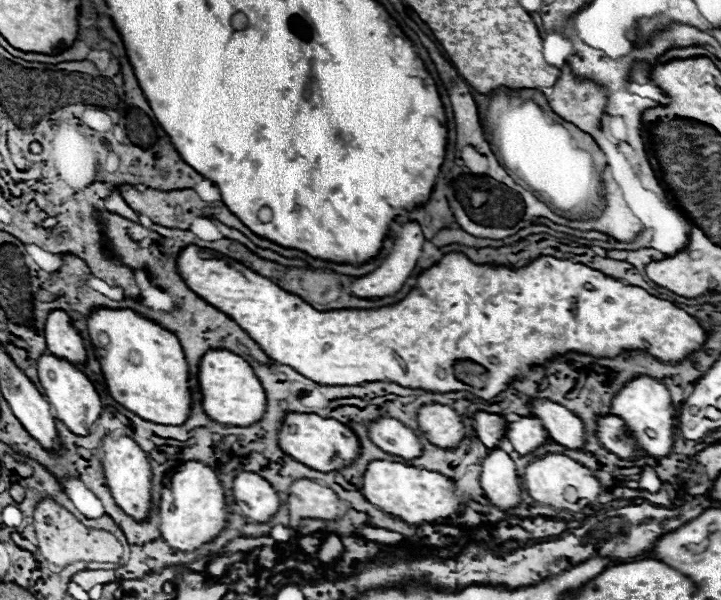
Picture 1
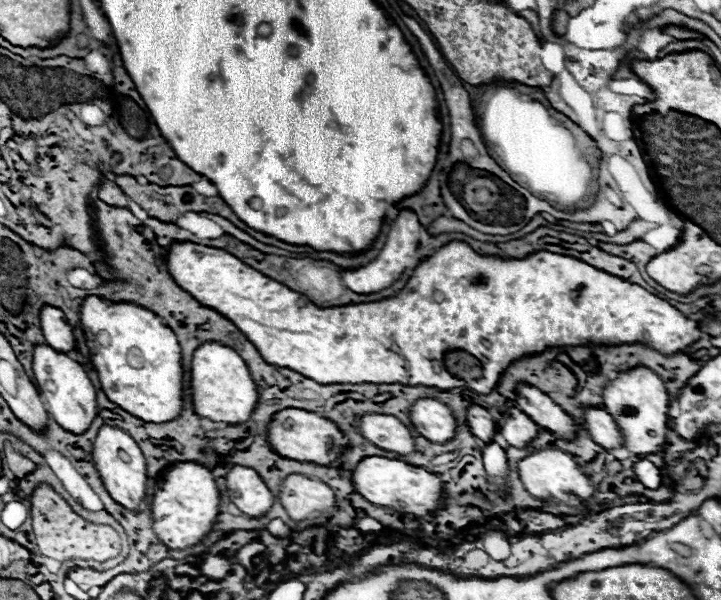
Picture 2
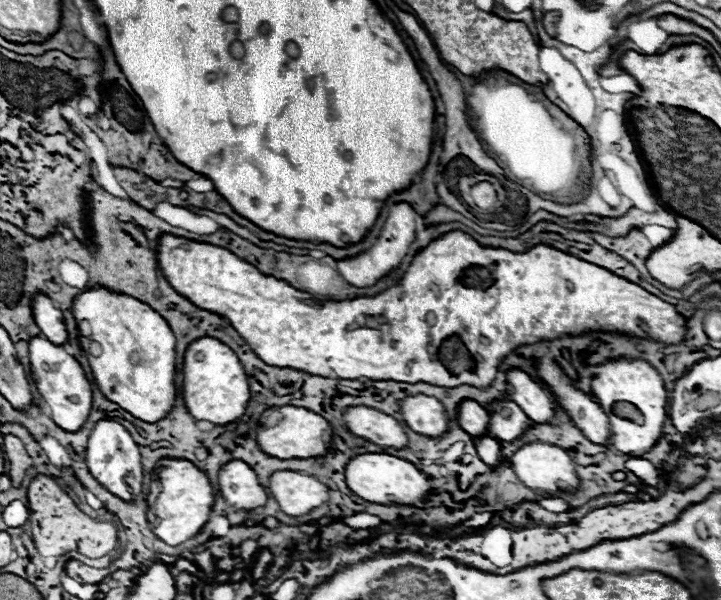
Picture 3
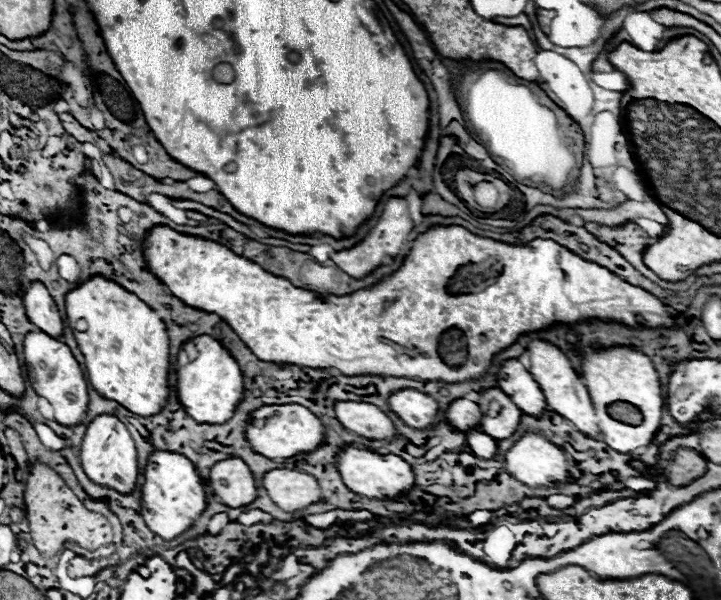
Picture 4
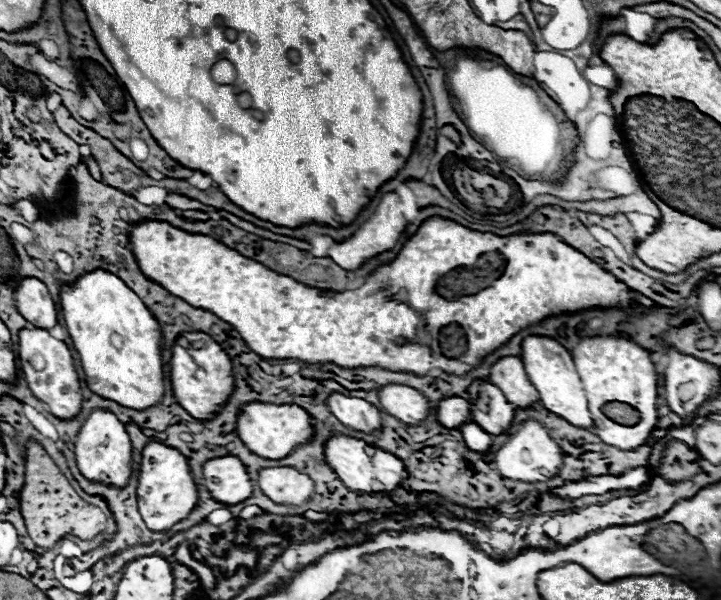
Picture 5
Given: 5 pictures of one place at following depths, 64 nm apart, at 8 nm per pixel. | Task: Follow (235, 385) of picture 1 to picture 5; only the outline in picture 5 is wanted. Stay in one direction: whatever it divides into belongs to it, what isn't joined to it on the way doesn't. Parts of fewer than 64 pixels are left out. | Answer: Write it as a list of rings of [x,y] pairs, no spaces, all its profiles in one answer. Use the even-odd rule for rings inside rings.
[[[182,334],[172,350],[170,380],[180,406],[184,406],[184,410],[188,410],[188,414],[196,420],[210,420],[226,406],[230,394],[234,392],[232,360],[208,334]]]

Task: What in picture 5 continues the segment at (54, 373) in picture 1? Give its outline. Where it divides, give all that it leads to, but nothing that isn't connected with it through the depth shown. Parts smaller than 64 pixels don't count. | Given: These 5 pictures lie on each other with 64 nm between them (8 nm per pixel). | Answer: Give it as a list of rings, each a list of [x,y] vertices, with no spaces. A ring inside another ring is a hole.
[[[24,328],[20,332],[20,342],[18,342],[18,358],[20,358],[20,366],[22,366],[22,372],[24,372],[24,378],[28,382],[28,388],[32,390],[32,394],[46,402],[52,410],[52,414],[56,418],[62,418],[62,420],[72,420],[80,414],[82,410],[82,386],[80,386],[80,380],[78,380],[78,372],[76,372],[76,366],[74,366],[74,358],[70,354],[70,348],[62,342],[62,340],[56,340],[52,338],[46,330],[42,328]],[[40,354],[46,362],[44,370],[34,370],[32,368],[32,358]]]

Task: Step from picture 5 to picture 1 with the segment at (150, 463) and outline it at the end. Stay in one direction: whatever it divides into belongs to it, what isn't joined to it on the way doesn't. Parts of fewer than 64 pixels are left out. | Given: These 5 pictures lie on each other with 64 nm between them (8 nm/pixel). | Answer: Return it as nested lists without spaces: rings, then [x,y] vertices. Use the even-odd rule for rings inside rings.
[[[204,462],[180,464],[168,478],[168,484],[162,488],[160,518],[162,538],[176,550],[192,552],[218,538],[228,522],[226,496],[218,480],[218,474]]]

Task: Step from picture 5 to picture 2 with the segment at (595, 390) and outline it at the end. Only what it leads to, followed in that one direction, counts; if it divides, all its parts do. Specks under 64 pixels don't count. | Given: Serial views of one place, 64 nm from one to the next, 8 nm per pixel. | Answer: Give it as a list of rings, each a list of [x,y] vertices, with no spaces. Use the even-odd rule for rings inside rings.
[[[634,368],[618,374],[604,392],[604,410],[612,414],[624,436],[626,450],[634,454],[656,454],[664,448],[668,436],[670,396],[664,382],[648,368]],[[626,410],[634,412],[626,412]]]

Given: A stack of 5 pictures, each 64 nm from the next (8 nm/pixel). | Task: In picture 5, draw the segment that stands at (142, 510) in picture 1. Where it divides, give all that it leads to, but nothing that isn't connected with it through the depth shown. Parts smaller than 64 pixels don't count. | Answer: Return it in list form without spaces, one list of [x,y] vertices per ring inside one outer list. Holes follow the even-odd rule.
[[[94,410],[82,430],[78,432],[76,440],[76,462],[84,478],[92,482],[100,482],[112,488],[124,488],[132,476],[132,442],[124,428],[124,424],[112,412]]]

